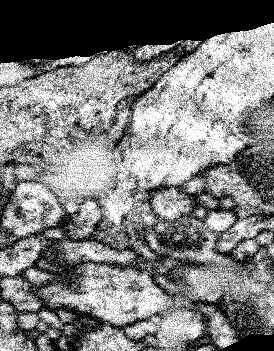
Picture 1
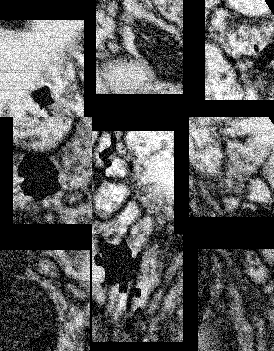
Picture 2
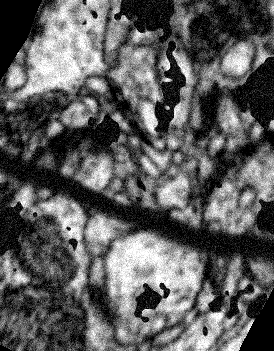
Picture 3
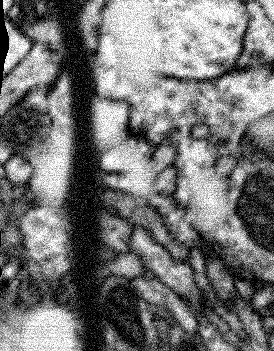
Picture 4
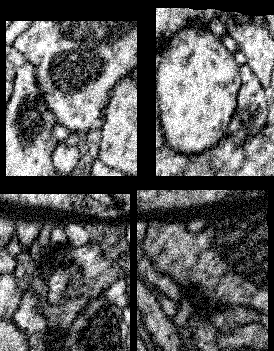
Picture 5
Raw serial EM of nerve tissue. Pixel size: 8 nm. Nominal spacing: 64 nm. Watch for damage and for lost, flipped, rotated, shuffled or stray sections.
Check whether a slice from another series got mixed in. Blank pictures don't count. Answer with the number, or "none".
1

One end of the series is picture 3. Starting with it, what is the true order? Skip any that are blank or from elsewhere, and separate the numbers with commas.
3, 5, 4, 2

